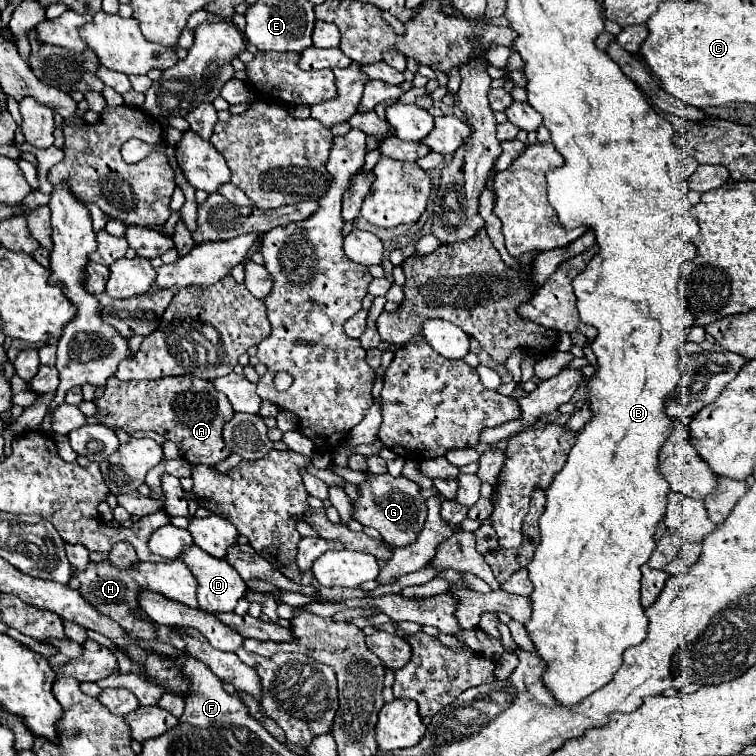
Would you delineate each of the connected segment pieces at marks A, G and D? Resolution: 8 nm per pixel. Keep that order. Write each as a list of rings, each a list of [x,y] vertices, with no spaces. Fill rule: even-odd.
[[[164,377],[156,381],[118,381],[108,379],[104,395],[94,399],[96,419],[112,429],[156,431],[166,441],[176,443],[184,459],[192,465],[210,465],[226,459],[230,451],[222,441],[222,425],[232,419],[234,409],[230,401],[214,389],[212,381],[196,377]],[[218,395],[218,397],[216,397]]]
[[[390,473],[384,475],[370,475],[366,483],[358,487],[358,501],[354,501],[354,519],[360,521],[366,527],[374,527],[380,531],[384,541],[390,547],[404,547],[416,541],[420,535],[420,529],[424,529],[426,521],[426,503],[420,497],[420,487],[406,477],[390,477]]]
[[[188,545],[180,559],[198,581],[198,603],[208,613],[234,611],[238,599],[246,593],[246,583],[238,571],[222,559],[208,557],[198,545]]]

